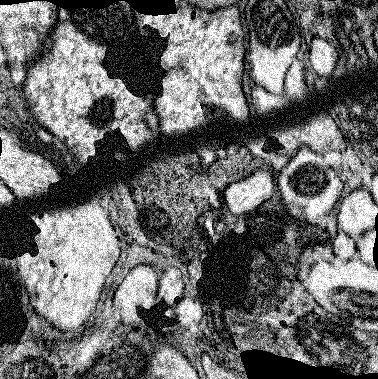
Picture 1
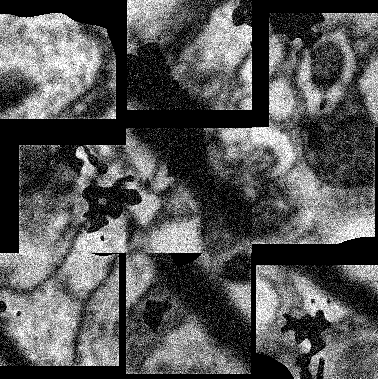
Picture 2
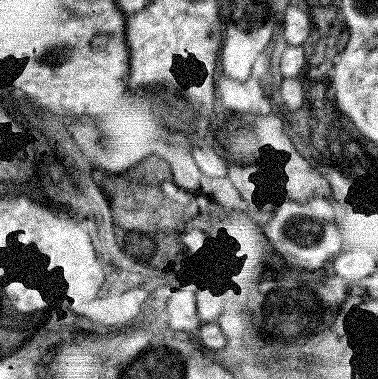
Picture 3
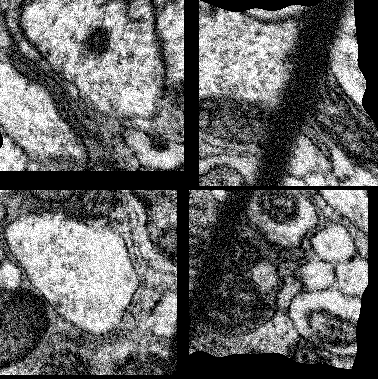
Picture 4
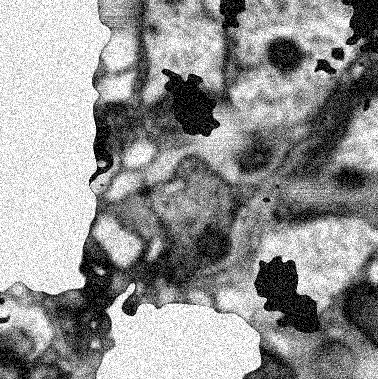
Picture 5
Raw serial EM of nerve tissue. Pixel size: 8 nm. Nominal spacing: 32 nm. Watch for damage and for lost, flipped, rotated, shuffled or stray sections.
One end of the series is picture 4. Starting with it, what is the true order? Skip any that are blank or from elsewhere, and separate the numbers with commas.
4, 3, 2, 5, 1

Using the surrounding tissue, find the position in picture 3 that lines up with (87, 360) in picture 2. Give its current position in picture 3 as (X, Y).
(108, 77)

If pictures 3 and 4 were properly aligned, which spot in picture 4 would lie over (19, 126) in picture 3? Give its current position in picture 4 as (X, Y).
(72, 130)

